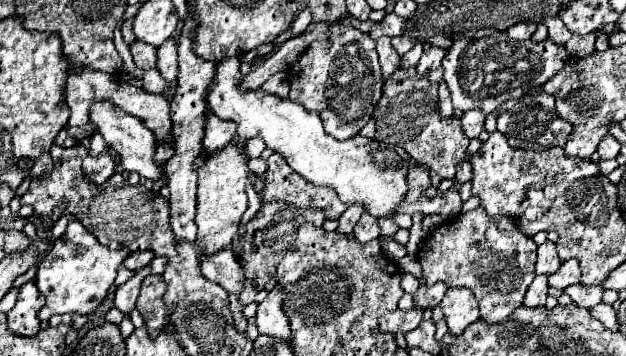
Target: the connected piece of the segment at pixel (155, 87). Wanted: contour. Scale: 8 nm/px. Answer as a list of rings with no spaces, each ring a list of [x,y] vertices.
[[[152,68],[152,70],[144,72],[142,88],[144,88],[146,92],[150,92],[150,94],[162,94],[162,92],[168,88],[168,84],[166,84],[166,80],[158,74],[158,70]]]

